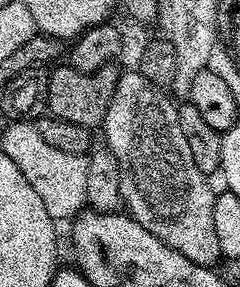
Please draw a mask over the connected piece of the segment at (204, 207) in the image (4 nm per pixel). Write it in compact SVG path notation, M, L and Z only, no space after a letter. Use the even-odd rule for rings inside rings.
M138 71L120 72L119 82L115 85L113 99L109 103L109 111L105 115L101 132L107 136L105 148L112 152L119 164L120 195L126 212L134 217L145 231L157 235L161 243L173 247L185 259L198 265L218 266L221 261L217 234L213 227L213 209L216 190L211 190L208 178L197 171L197 163L193 163L193 154L189 152L189 143L181 131L179 111L176 102L167 93Z

